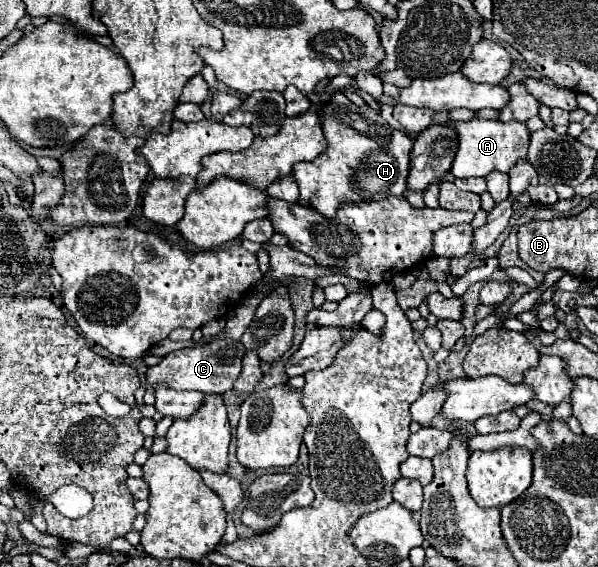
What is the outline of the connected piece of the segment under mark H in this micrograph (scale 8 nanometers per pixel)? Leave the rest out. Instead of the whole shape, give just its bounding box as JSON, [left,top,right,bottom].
[292,92,412,218]

